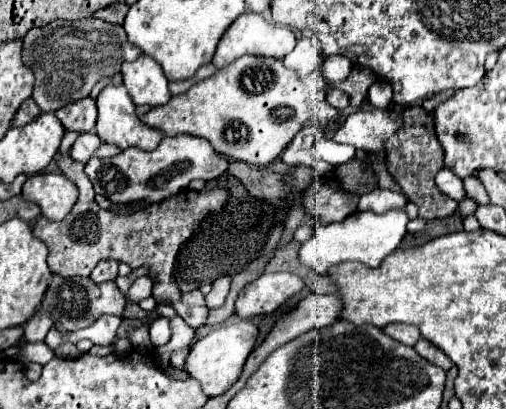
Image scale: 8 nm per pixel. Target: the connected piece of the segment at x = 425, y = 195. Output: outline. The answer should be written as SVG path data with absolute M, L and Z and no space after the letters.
M419 105L407 107L403 111L401 127L387 141L387 171L399 183L399 187L407 193L409 201L413 201L419 207L419 217L423 217L425 221L443 219L457 211L457 201L449 199L435 185L437 165L429 163L429 161L443 161L443 159L445 159L445 153L441 149L441 143L435 137L433 117Z

